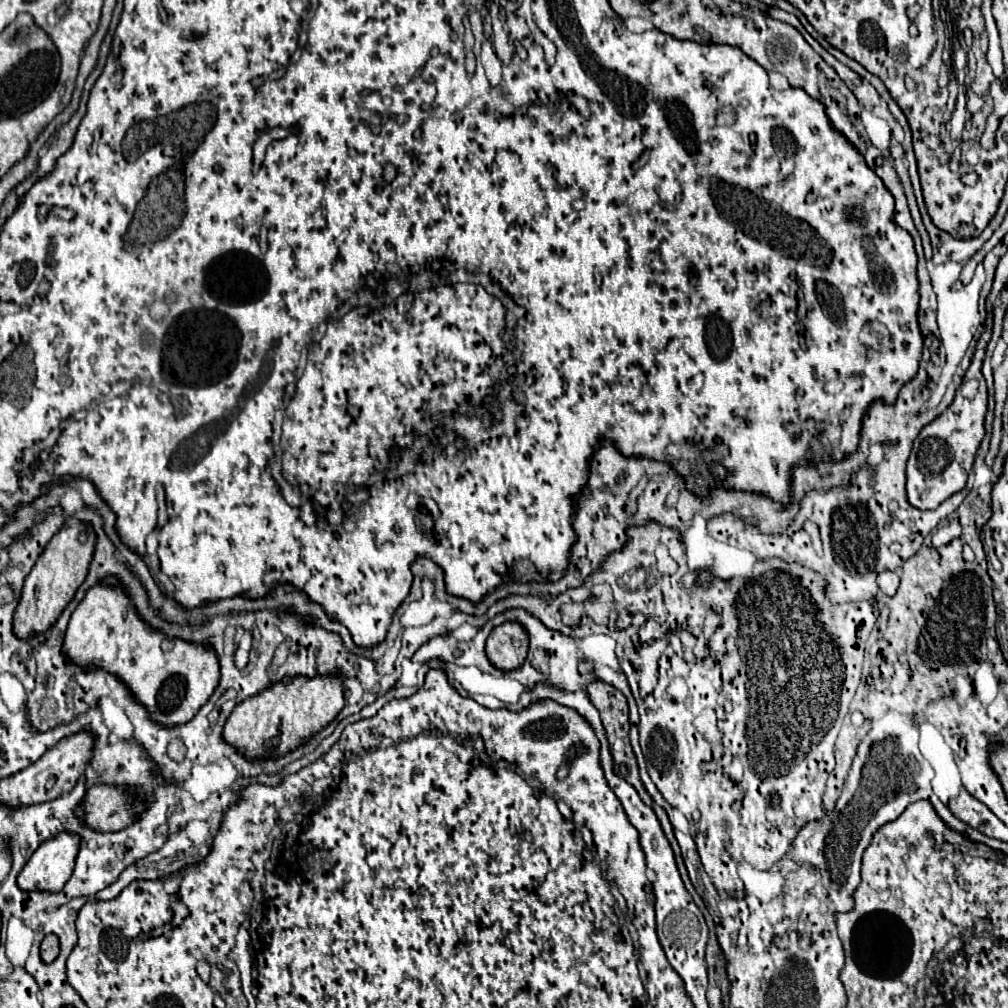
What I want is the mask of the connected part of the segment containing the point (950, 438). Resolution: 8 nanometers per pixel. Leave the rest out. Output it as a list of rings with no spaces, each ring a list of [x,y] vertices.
[[[984,334],[976,346],[974,358],[970,368],[966,370],[966,378],[976,378],[980,382],[980,390],[974,400],[966,400],[956,394],[954,402],[948,406],[944,414],[940,414],[936,420],[932,420],[928,426],[922,428],[914,442],[914,450],[908,458],[906,466],[906,490],[908,490],[908,502],[914,508],[920,510],[936,510],[948,496],[960,492],[966,486],[966,478],[972,470],[978,446],[984,438],[984,416],[986,416],[986,382],[982,378],[982,360],[984,360],[984,348],[990,338]]]

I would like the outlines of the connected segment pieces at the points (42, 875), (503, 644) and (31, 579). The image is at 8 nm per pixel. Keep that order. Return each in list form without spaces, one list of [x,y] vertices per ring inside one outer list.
[[[58,834],[44,842],[26,862],[18,876],[24,892],[60,892],[72,876],[80,840],[72,834]]]
[[[504,622],[494,628],[486,640],[486,656],[494,668],[510,672],[524,664],[528,654],[528,636],[516,622]]]
[[[78,522],[72,528],[62,528],[44,548],[40,554],[36,566],[24,580],[22,596],[14,612],[14,634],[16,638],[28,638],[28,636],[38,636],[44,634],[58,618],[60,612],[68,606],[80,584],[84,582],[88,574],[88,566],[94,554],[94,534],[92,530]]]

